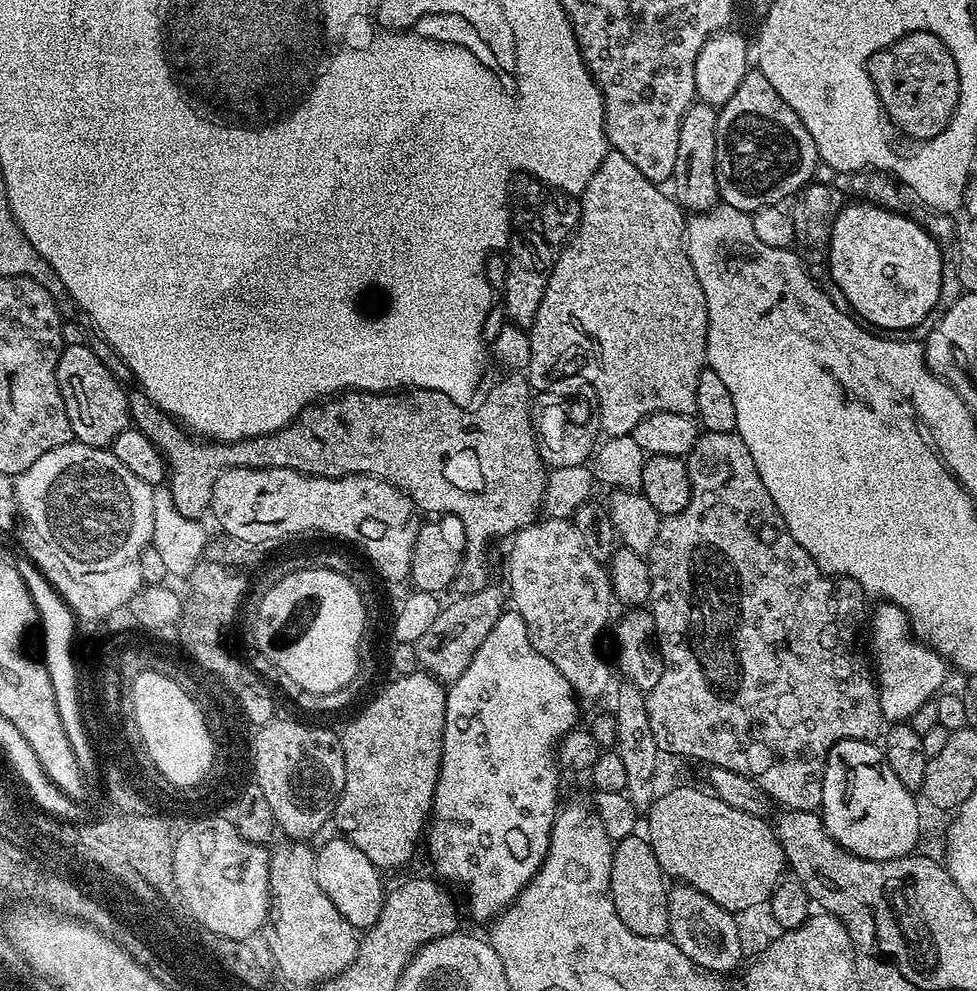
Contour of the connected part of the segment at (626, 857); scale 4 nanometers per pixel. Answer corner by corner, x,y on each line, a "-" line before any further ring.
633,834
615,841
610,862
610,894
618,918
639,936
668,936
668,889
654,850
643,835

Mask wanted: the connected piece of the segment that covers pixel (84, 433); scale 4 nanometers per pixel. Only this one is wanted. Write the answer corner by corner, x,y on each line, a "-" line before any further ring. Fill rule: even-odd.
87,343
69,344
58,358
58,390
62,394
62,402
66,406
66,414
70,418
73,437
81,444
89,444
95,448
108,448
124,428
129,427
128,392
116,381
116,376
100,361
100,356

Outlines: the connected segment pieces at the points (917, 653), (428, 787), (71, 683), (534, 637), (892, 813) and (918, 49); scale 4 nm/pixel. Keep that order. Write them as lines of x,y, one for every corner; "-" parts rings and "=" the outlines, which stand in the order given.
887,602
877,605
873,612
871,609
870,624
872,620
872,652
876,655
874,679
880,693
880,714
888,722
908,722
911,721
914,710
918,710
918,706
933,699
945,687
944,679
947,678
948,672
950,673
950,668
944,657
917,639
908,615
899,606
=
418,670
414,674
410,674
408,678
399,679
399,683
392,685
388,692
381,696
380,700
373,701
369,699
363,705
362,710
365,716
353,724
347,732
340,736
340,745
342,746
342,754
346,762
346,782
342,786
342,794
340,801
336,803
334,813
334,824
340,827
339,835
345,840
349,840
354,846
358,846
358,850
362,850
362,854
366,854
366,858
370,858
370,862
375,868
387,870
387,868
400,868
403,864
408,863
412,855
416,852
416,843
421,843
422,837
426,832
426,825
432,815
432,799
436,793
436,783
440,777
440,759
442,758
442,734
444,733
444,719
446,718
446,698
448,693
445,685
439,680
435,680
423,670
=
27,558
15,561
22,582
26,582
26,590
36,607
38,628
44,631
44,656
42,663
48,671
50,686
53,687
54,702
58,708
58,718
62,718
62,730
66,730
66,738
70,738
70,750
74,750
74,758
78,758
78,770
82,770
85,789
99,789
102,784
101,765
98,763
97,751
89,739
80,709
80,691
76,686
76,664
72,661
72,639
77,639
76,617
64,603
63,598
52,588
50,581
43,576
35,562
=
537,519
515,533
510,543
512,549
508,552
506,588
510,593
511,607
518,614
522,614
526,622
532,645
560,671
566,682
570,682
572,691
581,701
598,699
607,690
613,672
610,664
608,669
608,664
600,653
600,639
607,628
609,631
610,621
613,619
614,597
609,569
586,551
586,546
582,543
582,538
578,538
578,530
571,520
=
840,740
828,752
828,757
824,763
824,777
822,778
822,802
818,811
820,817
824,819
824,825
830,838
834,838
834,842
845,848
850,854
861,856
867,860
882,861
915,853
917,851
916,843
920,840
920,808
916,805
916,799
917,797
909,788
902,786
902,782
898,782
898,774
894,774
894,770
890,770
890,762
885,758
884,749
879,743
870,740
=
905,31
890,46
872,54
866,70
887,117
889,114
906,135
925,140
939,136
949,125
960,100
960,79
954,56
937,35

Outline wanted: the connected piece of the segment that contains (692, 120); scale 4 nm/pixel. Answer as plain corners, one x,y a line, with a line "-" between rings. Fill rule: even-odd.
693,102
688,107
682,118
682,130
678,130
678,159
674,161
674,174
672,175
671,187
676,187
674,199
685,213
703,214
716,207
720,200
718,182
715,180
715,134
718,131
717,109
711,104

